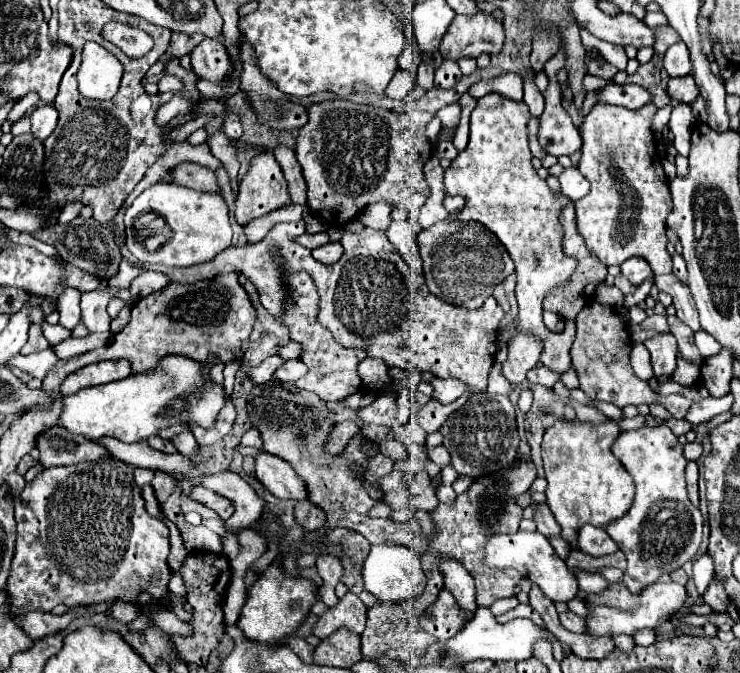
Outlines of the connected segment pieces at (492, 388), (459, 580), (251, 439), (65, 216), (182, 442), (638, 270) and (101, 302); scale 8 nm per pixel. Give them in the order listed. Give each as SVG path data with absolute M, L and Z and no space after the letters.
M495 362L488 379L487 392L491 394L511 394L511 383L502 375L502 364Z
M445 560L441 568L445 574L445 588L455 596L459 606L467 610L477 610L475 584L473 584L471 574L455 560Z
M251 428L249 432L243 434L243 438L241 438L241 446L255 446L255 448L261 448L261 446L263 446L263 440L261 440L257 428Z
M71 202L71 204L59 214L57 224L67 224L67 222L71 222L75 216L79 216L79 210L81 210L81 208L83 208L81 202Z
M181 432L175 438L171 438L171 442L185 456L193 456L195 450L197 450L197 442L195 442L195 438L193 438L191 432Z
M629 258L621 264L621 274L633 284L641 284L645 278L651 276L651 268L649 268L649 262L641 258Z
M101 288L93 292L85 292L81 296L81 312L83 312L83 324L89 328L89 332L109 332L109 314L107 314L107 302L111 298L124 299L129 304L129 290L111 290Z

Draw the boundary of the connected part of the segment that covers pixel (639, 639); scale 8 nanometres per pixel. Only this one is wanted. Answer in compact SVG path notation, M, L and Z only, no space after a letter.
M643 628L643 630L637 630L637 632L633 634L633 640L635 640L639 646L649 646L649 644L653 644L653 642L657 640L657 634L655 634L653 628Z

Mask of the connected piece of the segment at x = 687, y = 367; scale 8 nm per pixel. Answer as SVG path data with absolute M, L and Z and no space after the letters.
M677 352L677 370L671 374L671 380L685 388L693 388L699 382L699 374L701 374L701 366L689 364L689 360L681 360L681 354Z

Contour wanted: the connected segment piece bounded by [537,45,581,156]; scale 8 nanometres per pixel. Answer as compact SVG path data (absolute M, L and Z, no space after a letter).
M564 45L559 52L544 65L544 72L549 78L549 86L543 92L545 98L545 110L539 118L539 144L547 154L553 156L571 156L575 150L581 148L581 136L579 130L573 126L569 114L561 106L561 88L557 82L557 72L565 64Z

